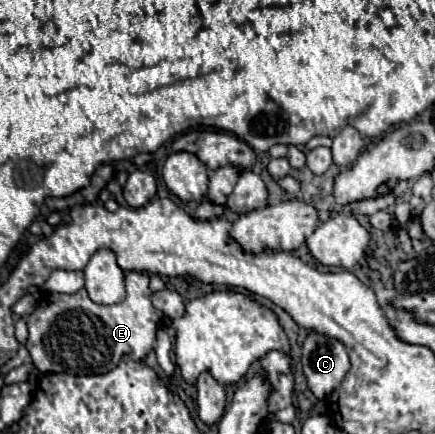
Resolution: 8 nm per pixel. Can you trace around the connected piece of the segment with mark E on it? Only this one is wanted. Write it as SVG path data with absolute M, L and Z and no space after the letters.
M126 272L126 298L114 306L94 304L82 288L80 292L70 296L48 294L26 320L26 348L32 356L32 364L40 372L92 376L110 372L120 364L124 356L130 356L134 362L140 362L154 348L162 312L158 312L150 302L148 274Z

